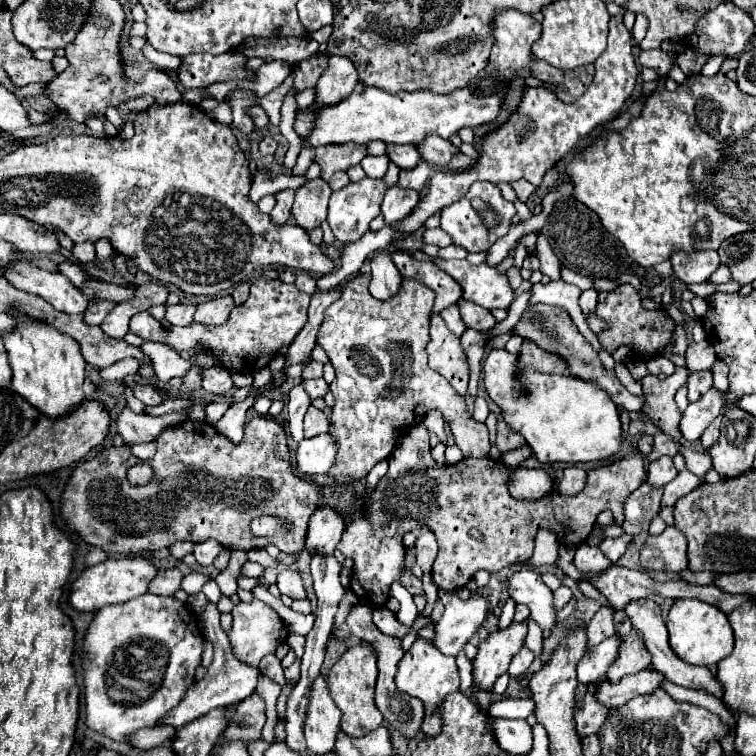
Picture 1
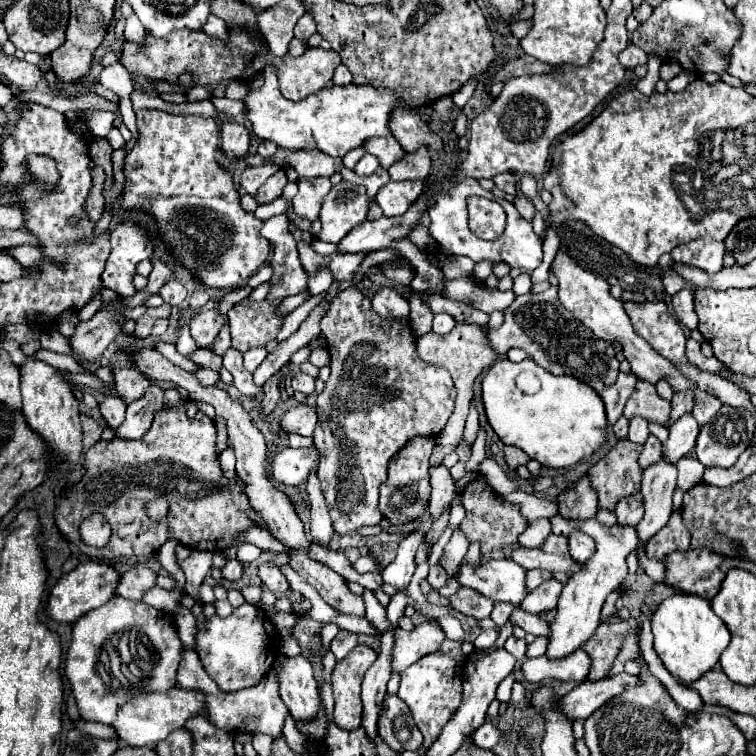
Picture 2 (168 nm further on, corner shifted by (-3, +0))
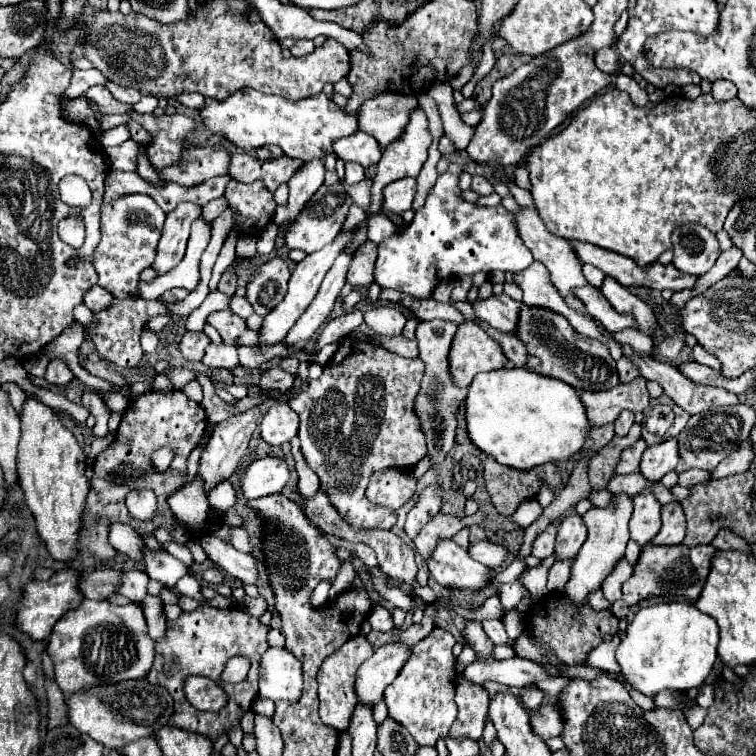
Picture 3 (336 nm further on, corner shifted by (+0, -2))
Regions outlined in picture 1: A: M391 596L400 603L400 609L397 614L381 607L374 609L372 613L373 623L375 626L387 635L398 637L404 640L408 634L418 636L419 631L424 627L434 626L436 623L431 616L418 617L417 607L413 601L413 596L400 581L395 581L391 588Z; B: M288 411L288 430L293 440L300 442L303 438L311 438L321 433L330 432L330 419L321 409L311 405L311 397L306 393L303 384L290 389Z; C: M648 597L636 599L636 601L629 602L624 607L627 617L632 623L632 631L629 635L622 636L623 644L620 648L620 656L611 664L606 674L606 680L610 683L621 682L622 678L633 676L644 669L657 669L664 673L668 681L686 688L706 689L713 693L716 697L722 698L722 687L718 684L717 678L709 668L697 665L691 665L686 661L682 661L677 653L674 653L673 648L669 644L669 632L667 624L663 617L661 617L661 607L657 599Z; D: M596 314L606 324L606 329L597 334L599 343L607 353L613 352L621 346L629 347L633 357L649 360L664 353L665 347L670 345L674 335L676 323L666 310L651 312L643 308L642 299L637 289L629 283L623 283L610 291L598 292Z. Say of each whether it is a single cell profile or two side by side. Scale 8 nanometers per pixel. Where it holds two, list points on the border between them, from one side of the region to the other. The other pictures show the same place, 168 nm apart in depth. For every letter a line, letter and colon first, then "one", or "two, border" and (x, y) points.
A: two, border (396, 614), (395, 616), (404, 624), (410, 624), (417, 616)
B: two, border (310, 404), (303, 416), (304, 437)
C: two, border (633, 629), (644, 640), (645, 648), (651, 657), (650, 667)
D: one

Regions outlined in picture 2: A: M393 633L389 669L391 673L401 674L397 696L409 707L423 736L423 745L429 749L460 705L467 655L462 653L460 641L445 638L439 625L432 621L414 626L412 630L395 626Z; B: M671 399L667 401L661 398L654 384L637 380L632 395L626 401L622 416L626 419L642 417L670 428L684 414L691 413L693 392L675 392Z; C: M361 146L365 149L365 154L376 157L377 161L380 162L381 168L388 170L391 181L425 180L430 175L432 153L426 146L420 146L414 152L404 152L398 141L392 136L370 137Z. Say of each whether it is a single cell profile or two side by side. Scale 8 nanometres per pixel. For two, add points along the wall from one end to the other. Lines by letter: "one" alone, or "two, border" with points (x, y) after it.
A: two, border (444, 637), (435, 650), (422, 656), (400, 673)
B: two, border (670, 400), (670, 408), (666, 419), (667, 425)
C: two, border (405, 152), (396, 160), (387, 169)

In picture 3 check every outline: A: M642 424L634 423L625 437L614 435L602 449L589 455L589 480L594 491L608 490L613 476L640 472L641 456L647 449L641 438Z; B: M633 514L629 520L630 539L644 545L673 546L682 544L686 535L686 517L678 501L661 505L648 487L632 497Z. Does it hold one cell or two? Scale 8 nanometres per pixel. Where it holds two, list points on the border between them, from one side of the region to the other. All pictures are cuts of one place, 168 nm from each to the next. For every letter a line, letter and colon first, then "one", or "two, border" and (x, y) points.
A: two, border (641, 439), (639, 438), (621, 453), (617, 460), (616, 473)
B: two, border (662, 506), (660, 509), (660, 528), (650, 543)

